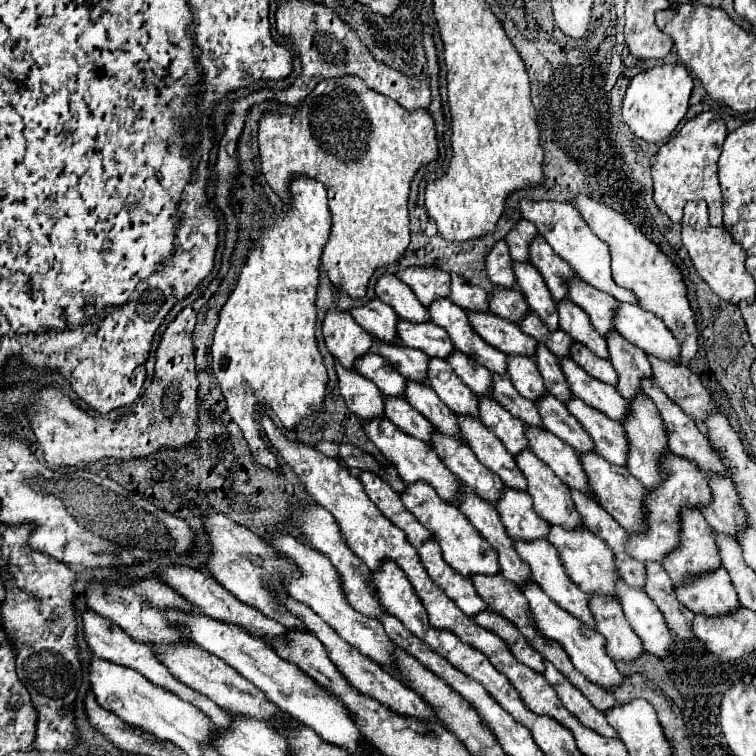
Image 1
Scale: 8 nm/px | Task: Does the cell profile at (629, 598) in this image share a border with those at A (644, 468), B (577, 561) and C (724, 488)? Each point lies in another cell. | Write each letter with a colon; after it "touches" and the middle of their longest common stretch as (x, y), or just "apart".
A: apart
B: touches (614, 586)
C: apart

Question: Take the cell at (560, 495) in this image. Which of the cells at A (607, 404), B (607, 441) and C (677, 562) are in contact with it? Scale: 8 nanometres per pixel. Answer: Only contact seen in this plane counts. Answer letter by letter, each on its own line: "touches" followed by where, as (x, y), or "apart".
A: apart
B: apart
C: apart

